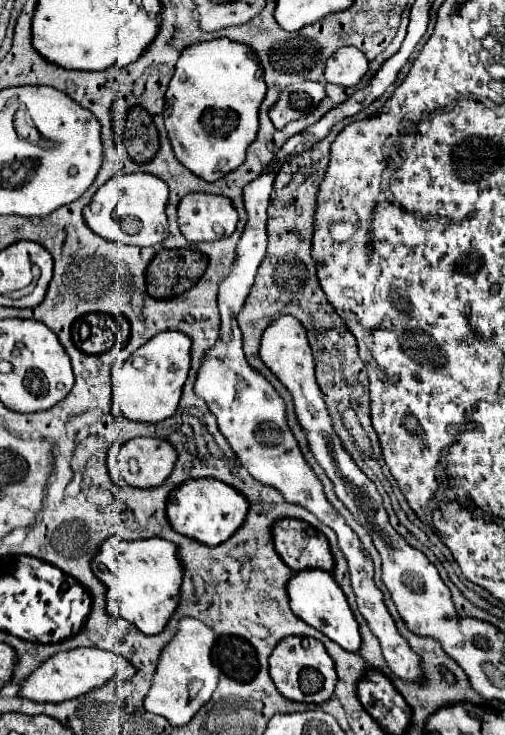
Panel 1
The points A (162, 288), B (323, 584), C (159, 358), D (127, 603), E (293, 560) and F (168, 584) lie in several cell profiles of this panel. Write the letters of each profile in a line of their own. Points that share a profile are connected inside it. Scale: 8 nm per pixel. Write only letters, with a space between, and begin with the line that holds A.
A
B
C
D F
E

